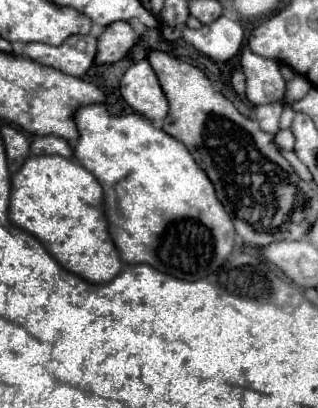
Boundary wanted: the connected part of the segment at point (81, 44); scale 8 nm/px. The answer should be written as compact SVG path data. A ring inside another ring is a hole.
M72 35L62 45L28 43L24 47L24 55L38 61L38 63L54 67L66 75L80 77L94 65L96 37Z

